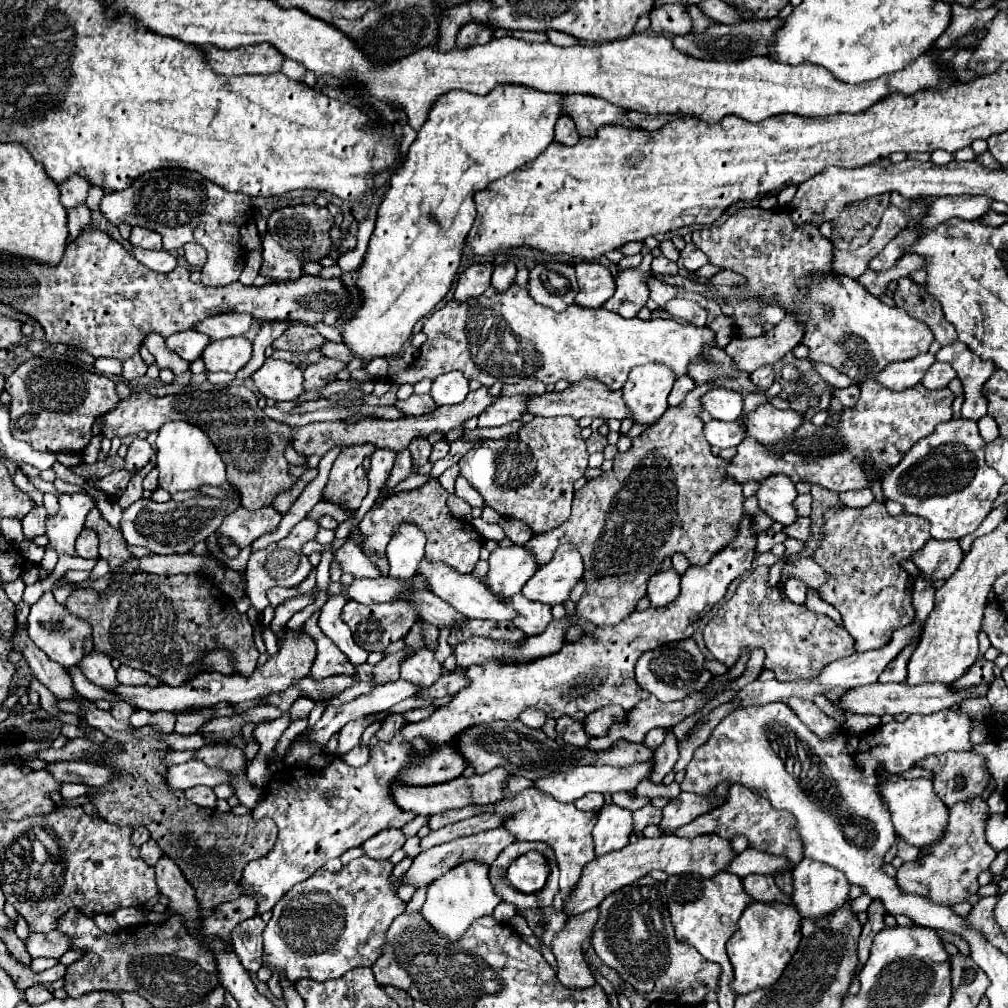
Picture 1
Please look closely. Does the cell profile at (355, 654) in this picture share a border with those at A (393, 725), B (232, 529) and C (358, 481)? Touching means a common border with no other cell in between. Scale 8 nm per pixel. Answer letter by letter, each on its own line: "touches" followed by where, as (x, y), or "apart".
A: apart
B: apart
C: apart

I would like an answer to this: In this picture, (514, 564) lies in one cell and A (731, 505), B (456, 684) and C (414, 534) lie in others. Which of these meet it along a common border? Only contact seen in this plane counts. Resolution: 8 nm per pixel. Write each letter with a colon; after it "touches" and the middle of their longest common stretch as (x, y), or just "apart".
A: touches (532, 555)
B: apart
C: apart

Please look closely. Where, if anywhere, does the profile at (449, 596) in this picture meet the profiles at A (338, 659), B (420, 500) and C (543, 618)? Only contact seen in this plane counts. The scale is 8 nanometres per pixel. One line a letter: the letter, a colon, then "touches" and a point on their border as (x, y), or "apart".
A: apart
B: touches (448, 565)
C: touches (514, 609)

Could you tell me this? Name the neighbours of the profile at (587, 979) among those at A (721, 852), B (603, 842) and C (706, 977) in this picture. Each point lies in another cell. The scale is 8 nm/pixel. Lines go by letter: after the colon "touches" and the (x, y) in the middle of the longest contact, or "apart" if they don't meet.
A: touches (583, 911)
B: apart
C: touches (596, 922)

